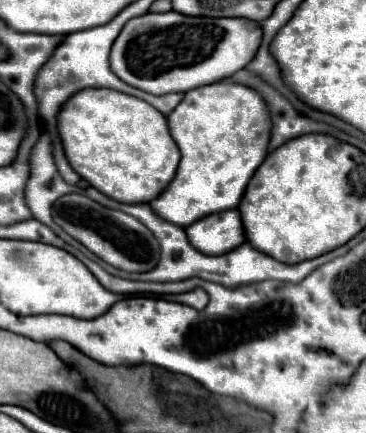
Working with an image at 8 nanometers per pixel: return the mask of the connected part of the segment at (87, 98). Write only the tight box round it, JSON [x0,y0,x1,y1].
[57,88,179,204]

